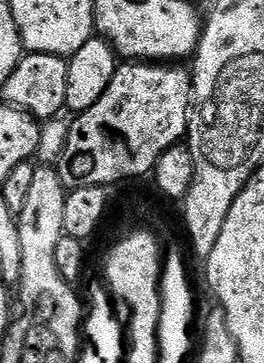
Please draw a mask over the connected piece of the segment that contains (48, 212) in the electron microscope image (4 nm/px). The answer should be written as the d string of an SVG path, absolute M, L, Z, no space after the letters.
M52 165L37 166L30 193L26 193L26 205L18 212L18 237L22 237L22 273L18 290L28 297L38 289L48 289L58 295L62 293L62 287L70 295L78 294L77 288L58 273L58 261L54 261L54 249L58 249L58 241L64 236L62 209L65 194L59 170Z

